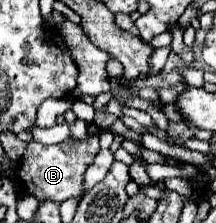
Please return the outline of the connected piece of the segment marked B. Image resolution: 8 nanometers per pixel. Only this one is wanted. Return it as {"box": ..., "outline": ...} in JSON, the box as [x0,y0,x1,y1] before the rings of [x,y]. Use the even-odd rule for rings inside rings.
{"box":[16,135,100,203],"outline":[[[72,135],[58,145],[42,145],[28,143],[24,155],[16,163],[16,185],[20,191],[34,195],[38,201],[56,201],[62,203],[72,197],[80,197],[84,189],[84,173],[86,167],[98,155],[100,145],[96,135],[88,135],[86,139],[74,139]]]}

